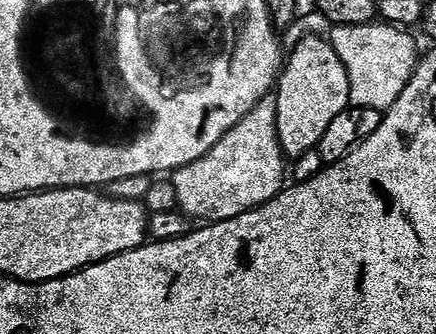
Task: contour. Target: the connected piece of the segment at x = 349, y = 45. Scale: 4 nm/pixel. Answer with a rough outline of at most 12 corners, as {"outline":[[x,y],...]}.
{"outline":[[334,26],[354,107],[385,111],[411,83],[412,32]]}

